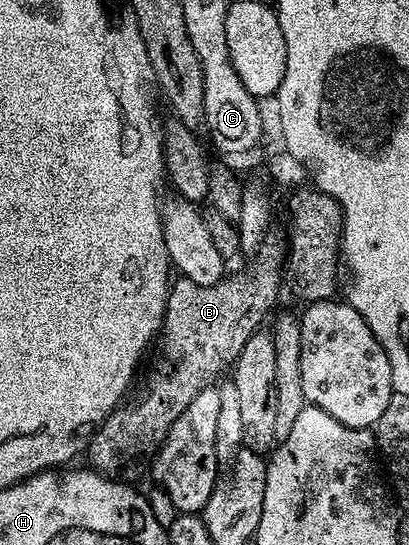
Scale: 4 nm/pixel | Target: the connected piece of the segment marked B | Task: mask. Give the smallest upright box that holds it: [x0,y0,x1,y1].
[85,234,285,482]

